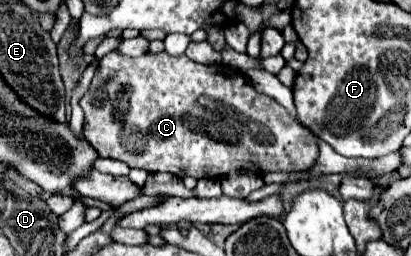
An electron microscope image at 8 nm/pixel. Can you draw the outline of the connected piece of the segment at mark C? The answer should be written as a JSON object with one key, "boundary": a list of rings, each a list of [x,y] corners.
{"boundary":[[[166,52],[158,53],[158,55],[142,55],[142,57],[126,57],[120,53],[108,53],[104,55],[104,59],[100,59],[100,67],[90,83],[88,93],[82,97],[80,107],[84,109],[84,137],[94,145],[94,149],[100,153],[100,157],[110,157],[110,159],[118,159],[128,163],[128,167],[140,167],[146,169],[148,173],[158,173],[158,171],[168,171],[180,179],[184,177],[194,177],[194,179],[222,179],[232,171],[246,171],[246,173],[284,173],[284,171],[302,171],[314,165],[316,157],[318,157],[318,143],[316,137],[306,131],[302,125],[298,125],[298,121],[272,97],[258,93],[252,83],[238,71],[234,69],[226,69],[226,67],[214,67],[210,69],[210,65],[202,65],[196,61],[190,61],[186,55],[180,57],[172,57]]]}

